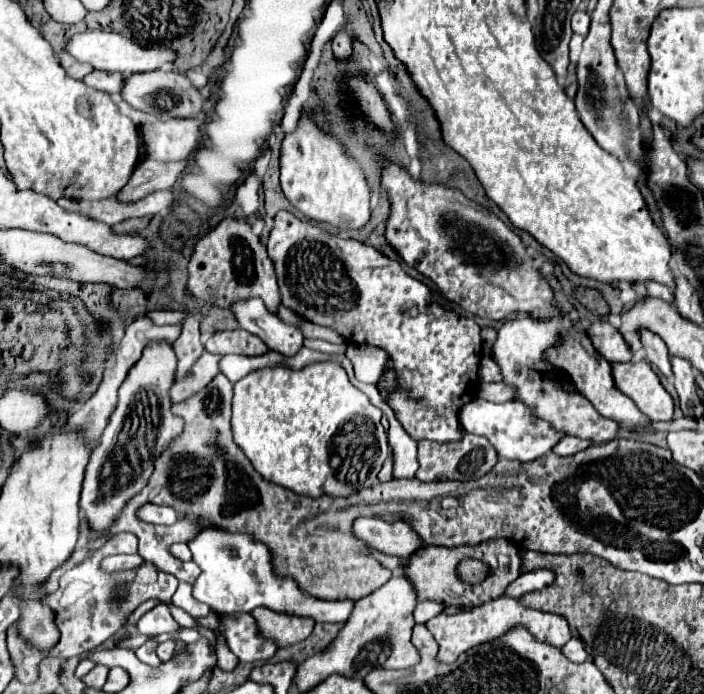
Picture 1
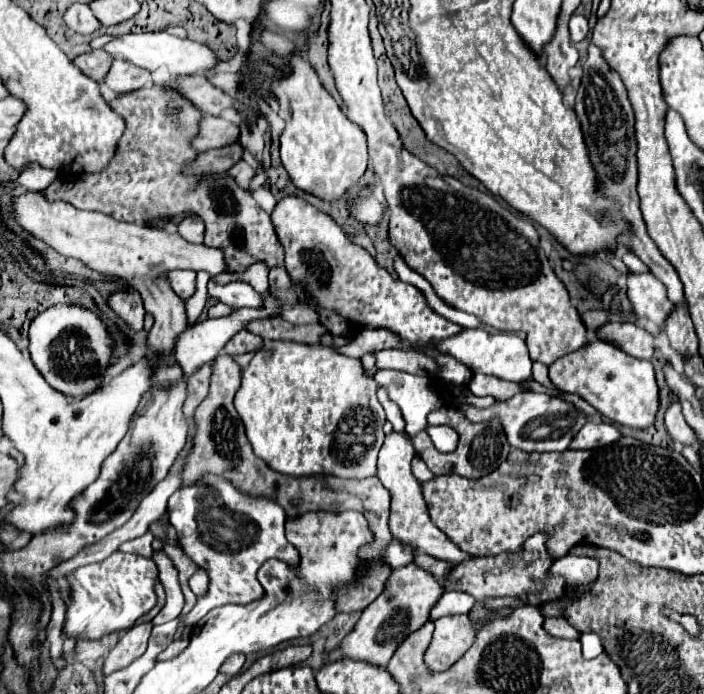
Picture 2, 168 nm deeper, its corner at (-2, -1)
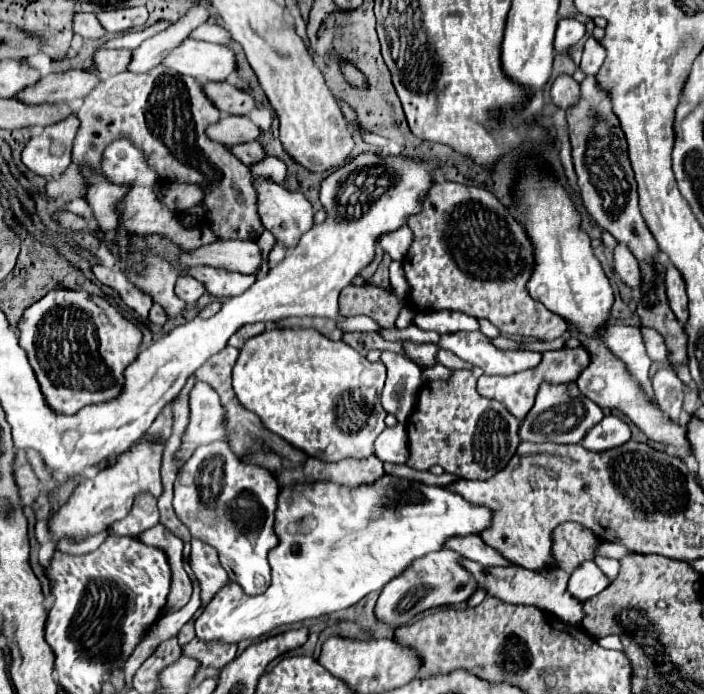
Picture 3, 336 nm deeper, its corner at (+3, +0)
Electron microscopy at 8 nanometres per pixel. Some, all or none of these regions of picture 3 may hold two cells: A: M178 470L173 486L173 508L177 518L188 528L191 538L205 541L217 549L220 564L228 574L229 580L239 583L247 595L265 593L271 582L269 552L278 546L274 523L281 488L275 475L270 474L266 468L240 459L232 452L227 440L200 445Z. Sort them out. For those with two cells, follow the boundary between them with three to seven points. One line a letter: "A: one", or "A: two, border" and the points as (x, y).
A: one

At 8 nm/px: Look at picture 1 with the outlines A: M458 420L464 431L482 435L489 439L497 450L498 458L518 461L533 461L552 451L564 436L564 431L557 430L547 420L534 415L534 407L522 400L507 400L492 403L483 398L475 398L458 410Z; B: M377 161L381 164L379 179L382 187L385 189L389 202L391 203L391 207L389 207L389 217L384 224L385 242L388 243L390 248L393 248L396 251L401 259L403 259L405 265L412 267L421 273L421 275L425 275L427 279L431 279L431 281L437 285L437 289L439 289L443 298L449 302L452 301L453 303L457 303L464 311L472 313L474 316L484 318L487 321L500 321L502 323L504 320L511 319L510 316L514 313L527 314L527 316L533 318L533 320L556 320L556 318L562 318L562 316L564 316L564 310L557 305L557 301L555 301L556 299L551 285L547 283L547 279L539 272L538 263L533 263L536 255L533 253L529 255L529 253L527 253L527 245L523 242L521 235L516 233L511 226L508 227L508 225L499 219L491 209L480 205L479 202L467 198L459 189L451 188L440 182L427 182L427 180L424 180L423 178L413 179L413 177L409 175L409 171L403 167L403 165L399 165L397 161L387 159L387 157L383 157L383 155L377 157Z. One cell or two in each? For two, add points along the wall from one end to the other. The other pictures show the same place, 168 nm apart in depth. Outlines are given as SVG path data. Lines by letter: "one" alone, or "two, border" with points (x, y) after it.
A: one
B: one

